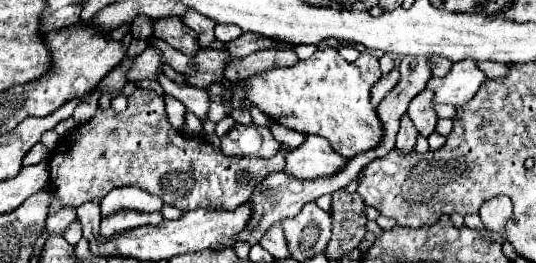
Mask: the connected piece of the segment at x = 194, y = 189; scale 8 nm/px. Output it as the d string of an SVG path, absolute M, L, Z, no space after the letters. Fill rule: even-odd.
M136 89L134 95L128 97L128 109L126 109L126 111L114 113L112 109L98 109L96 115L94 115L88 123L78 125L74 131L70 131L68 135L64 135L64 137L58 141L56 149L54 149L52 155L50 155L50 163L48 163L48 167L50 167L50 183L48 183L48 189L50 189L50 193L52 193L50 213L56 213L58 209L64 209L64 207L78 207L78 205L82 205L82 203L86 203L86 201L100 201L100 199L104 199L106 193L108 193L110 189L114 189L114 187L138 187L138 189L142 189L142 191L148 191L148 193L152 193L152 195L158 195L164 203L176 207L176 209L180 209L180 211L190 211L190 209L200 209L200 207L202 207L202 209L226 209L226 211L230 211L230 209L236 209L238 205L242 205L242 203L248 201L248 197L252 195L252 191L254 191L254 187L256 187L256 181L260 181L264 175L268 175L268 173L272 173L272 171L282 171L284 165L286 165L284 153L278 153L278 155L274 155L272 159L226 157L226 155L222 155L220 149L214 149L206 139L202 139L202 137L190 137L190 135L178 133L178 131L168 123L168 117L166 117L166 111L164 111L164 97L156 95L156 93L150 91L150 89ZM238 175L246 175L248 181L244 181L244 183L238 181Z

